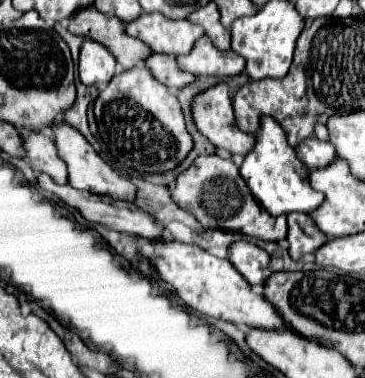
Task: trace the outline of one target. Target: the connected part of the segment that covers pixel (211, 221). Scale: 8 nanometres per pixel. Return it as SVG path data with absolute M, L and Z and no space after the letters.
M220 155L198 157L194 165L176 179L172 199L182 209L192 213L204 229L238 231L242 235L274 243L286 239L288 233L286 217L268 217L268 213L264 213L264 209L260 209L258 201L252 197L246 181L240 177L240 171L232 163L232 159L224 159Z

